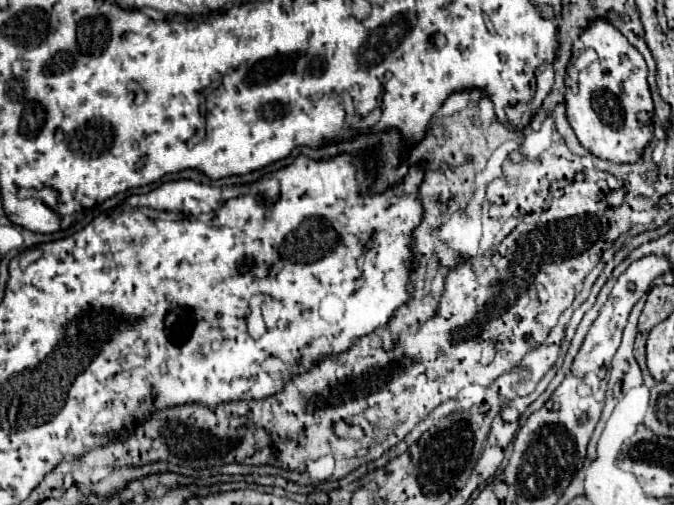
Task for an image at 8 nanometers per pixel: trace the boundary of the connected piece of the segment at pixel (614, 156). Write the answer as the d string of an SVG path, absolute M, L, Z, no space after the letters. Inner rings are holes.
M595 18L589 28L583 30L579 40L575 40L573 52L583 52L587 48L597 52L597 60L581 70L577 78L567 78L567 116L571 128L575 130L581 146L593 156L615 164L633 164L643 156L647 144L653 140L655 106L647 84L647 64L643 56L627 42L627 38L615 26L611 26L611 22L603 22L603 18Z

